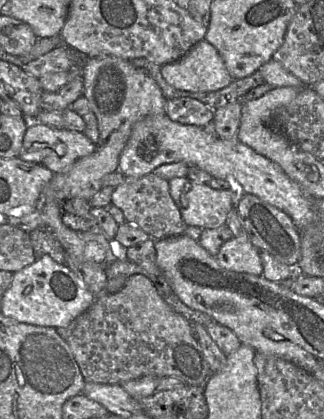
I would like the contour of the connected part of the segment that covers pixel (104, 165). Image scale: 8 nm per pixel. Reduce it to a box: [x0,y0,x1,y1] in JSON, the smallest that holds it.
[41,55,167,208]

